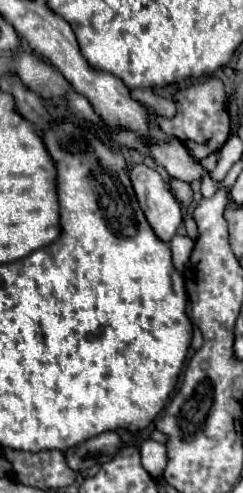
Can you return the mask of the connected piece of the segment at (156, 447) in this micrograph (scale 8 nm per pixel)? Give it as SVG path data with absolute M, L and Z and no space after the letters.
M145 440L139 448L141 452L141 462L143 462L143 468L151 474L151 476L161 476L163 474L163 468L167 464L167 450L163 444L155 442L155 440Z

